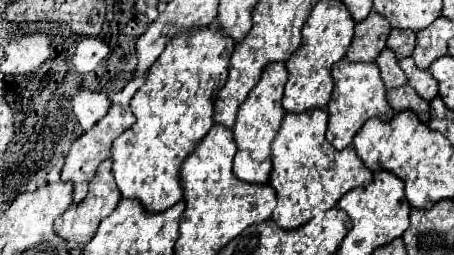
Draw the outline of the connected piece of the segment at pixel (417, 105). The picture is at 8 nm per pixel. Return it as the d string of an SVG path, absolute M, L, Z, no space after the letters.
M409 84L387 90L387 100L393 110L397 110L397 112L413 110L413 112L417 112L421 122L429 122L429 102L423 100L421 96L417 96L417 92Z

